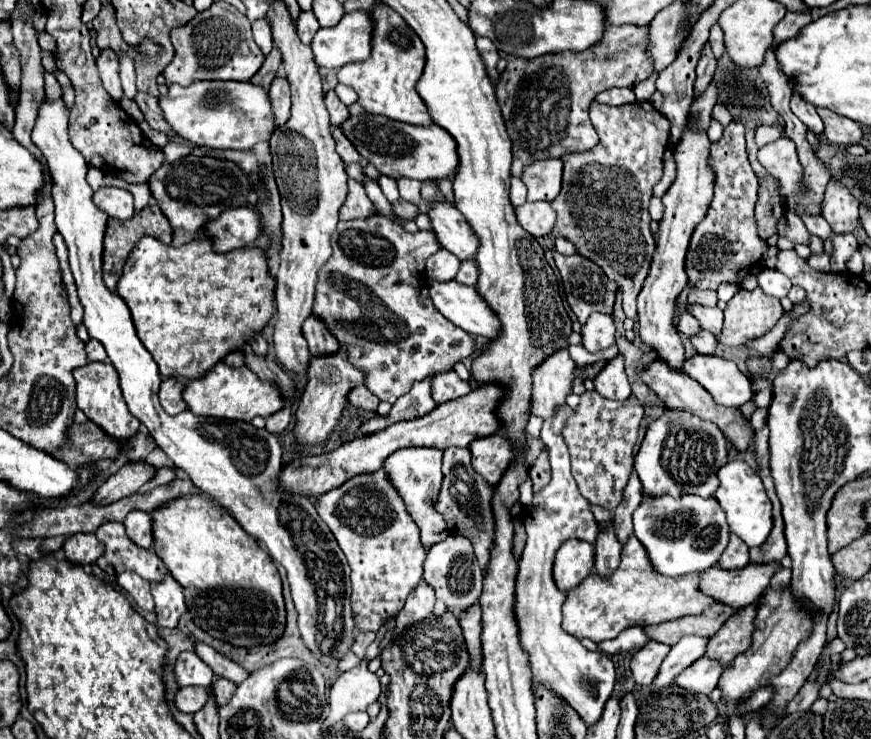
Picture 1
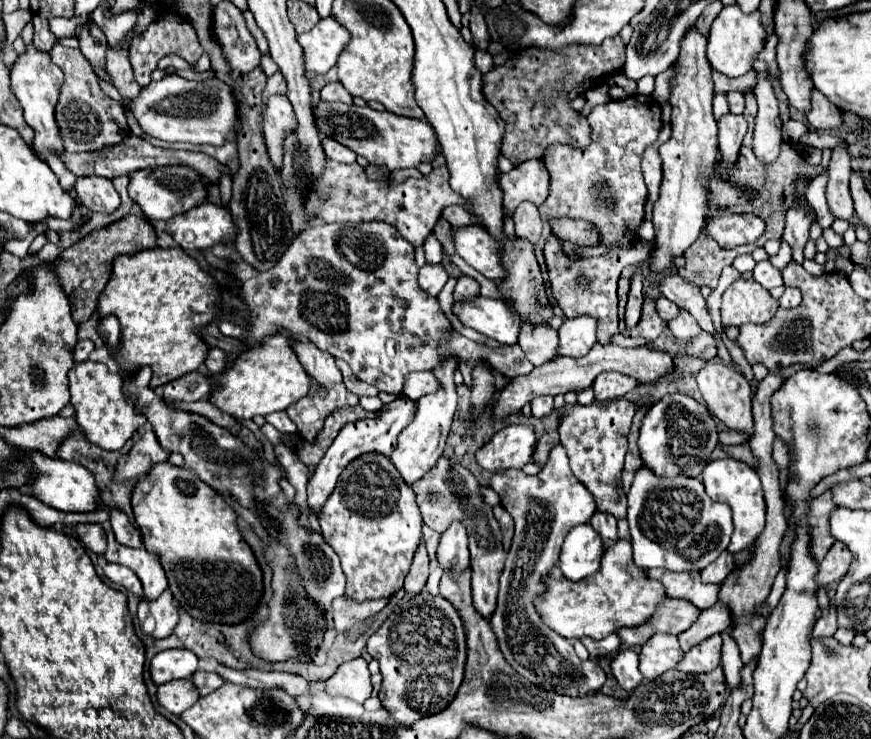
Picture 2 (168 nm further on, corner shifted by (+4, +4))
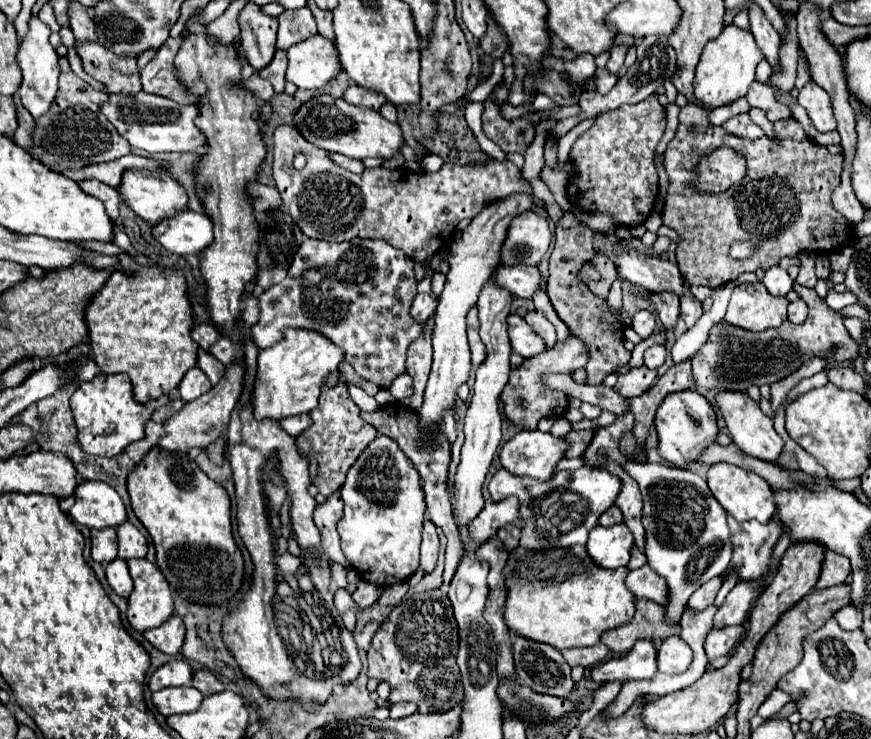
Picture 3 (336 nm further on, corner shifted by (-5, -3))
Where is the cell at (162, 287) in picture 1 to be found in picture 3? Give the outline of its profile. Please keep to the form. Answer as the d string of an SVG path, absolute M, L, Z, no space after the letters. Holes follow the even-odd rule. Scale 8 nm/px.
M150 264L132 274L114 270L104 288L88 304L86 324L90 332L94 362L104 374L128 374L134 386L134 398L142 404L178 388L184 374L198 362L198 344L190 336L194 310L188 300L186 276L178 268L162 268L158 264Z

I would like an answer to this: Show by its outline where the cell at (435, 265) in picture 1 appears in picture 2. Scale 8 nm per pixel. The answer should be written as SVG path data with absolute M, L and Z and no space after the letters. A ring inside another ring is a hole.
M425 265L419 271L419 289L423 289L425 293L429 293L431 297L437 297L439 291L443 289L443 285L447 283L449 275L445 273L445 269L441 265Z

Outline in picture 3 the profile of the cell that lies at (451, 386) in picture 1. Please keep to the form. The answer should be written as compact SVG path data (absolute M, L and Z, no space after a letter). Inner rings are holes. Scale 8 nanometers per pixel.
M404 374L404 376L398 376L394 382L392 382L392 388L388 388L388 392L392 396L396 396L398 400L404 400L404 398L410 398L414 394L414 388L412 388L412 376Z

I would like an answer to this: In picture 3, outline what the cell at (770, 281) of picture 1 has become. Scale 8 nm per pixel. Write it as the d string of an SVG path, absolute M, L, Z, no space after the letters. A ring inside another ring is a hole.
M774 266L770 270L766 270L766 276L762 280L762 284L766 286L766 290L774 296L786 296L792 290L792 278L788 276L788 272L780 266Z

